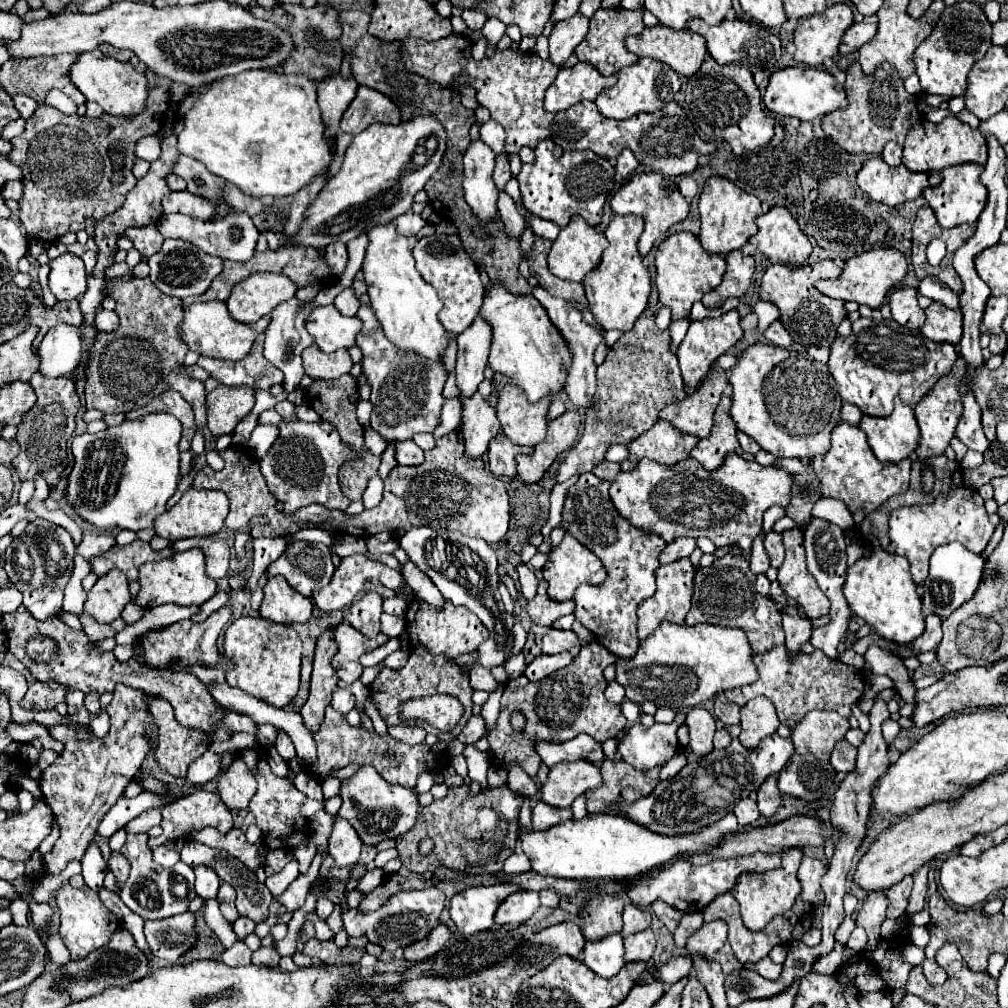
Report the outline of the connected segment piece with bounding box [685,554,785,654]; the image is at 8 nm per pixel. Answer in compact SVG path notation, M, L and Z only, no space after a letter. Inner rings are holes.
M723 556L715 558L715 562L707 568L697 568L693 580L693 600L691 610L685 618L685 624L717 624L717 626L733 626L741 628L751 642L755 654L763 654L773 646L785 642L781 630L781 614L777 612L771 598L761 598L755 586L755 574L749 568L749 560L745 556Z

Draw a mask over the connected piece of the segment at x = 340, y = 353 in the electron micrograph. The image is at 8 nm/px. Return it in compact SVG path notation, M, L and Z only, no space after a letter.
M309 346L303 350L303 368L311 378L323 378L323 380L335 380L341 374L347 374L353 366L351 356L347 350L339 348L331 354L325 354L317 350L317 346Z

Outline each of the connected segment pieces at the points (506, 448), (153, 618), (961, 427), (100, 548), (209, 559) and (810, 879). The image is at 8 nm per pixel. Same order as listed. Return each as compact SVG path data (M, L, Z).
M497 434L491 442L489 442L489 464L491 464L491 472L495 476L505 476L505 478L513 478L517 474L517 462L515 456L519 452L523 452L523 446L513 444L505 434Z
M163 604L163 606L155 606L151 610L145 612L145 616L135 622L135 624L129 624L125 626L117 636L117 644L133 644L133 636L141 636L149 630L159 630L159 628L165 628L173 622L179 622L179 620L190 619L193 614L197 614L199 608L197 606L177 606L177 604Z
M967 392L963 396L963 414L955 428L955 436L971 450L983 452L989 446L989 440L985 438L981 430L981 410L973 398L973 392Z
M83 530L83 542L77 548L85 560L95 558L95 554L105 554L105 550L111 550L115 546L115 536L111 532L95 532L95 530Z
M209 536L209 538L185 538L185 540L175 540L173 542L173 550L181 552L187 548L199 546L205 554L205 562L207 562L207 574L213 580L221 580L227 576L229 570L229 546L225 540L217 538L217 536Z
M803 856L801 866L799 866L799 872L797 872L797 878L799 878L803 890L821 890L819 882L821 882L825 870L827 870L827 868L825 868L823 862L819 862L819 860L815 860L815 858Z

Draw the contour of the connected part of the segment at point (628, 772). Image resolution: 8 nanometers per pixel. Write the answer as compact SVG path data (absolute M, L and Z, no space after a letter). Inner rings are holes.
M605 760L601 764L601 776L603 784L595 790L589 790L587 796L587 812L589 814L601 814L611 802L617 798L625 798L627 802L633 802L637 798L643 798L645 794L651 794L653 788L659 782L659 766L651 770L633 770L627 762L619 760Z

